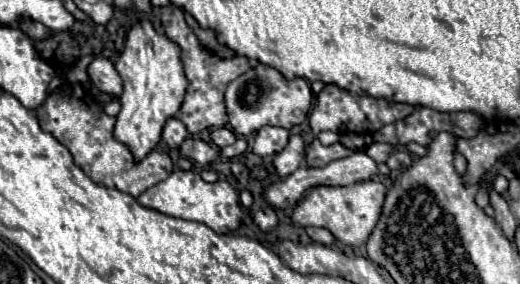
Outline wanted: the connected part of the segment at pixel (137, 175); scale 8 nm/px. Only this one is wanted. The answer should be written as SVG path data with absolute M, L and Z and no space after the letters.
M49 94L47 100L35 110L35 114L41 128L69 148L69 152L75 158L75 164L95 184L115 188L137 198L141 192L155 186L155 182L161 182L173 172L173 162L169 154L161 152L159 148L153 148L141 162L135 162L131 150L123 142L115 140L115 136L111 134L115 126L115 118L107 116L103 106L91 94L89 100L63 96L63 94Z

